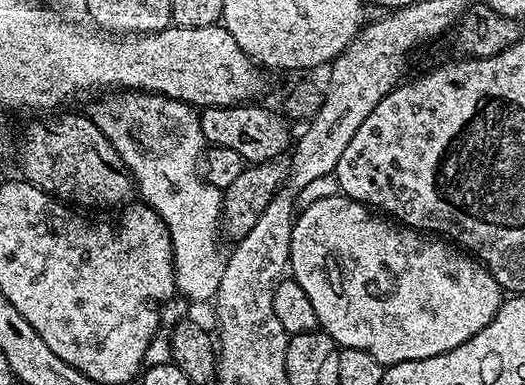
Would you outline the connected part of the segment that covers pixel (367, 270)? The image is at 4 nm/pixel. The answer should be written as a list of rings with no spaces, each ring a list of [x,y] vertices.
[[[343,195],[335,196],[320,197],[317,201],[310,202],[305,209],[303,206],[299,210],[296,220],[292,223],[290,259],[288,263],[291,280],[296,281],[298,287],[302,287],[302,291],[306,291],[310,304],[313,305],[314,311],[318,315],[319,328],[335,339],[337,345],[345,349],[366,351],[370,355],[374,355],[374,359],[378,359],[378,363],[382,363],[387,367],[389,365],[397,365],[403,361],[413,361],[414,359],[426,359],[434,355],[442,355],[446,351],[466,343],[466,339],[478,335],[478,331],[482,331],[482,327],[486,327],[486,323],[490,323],[490,319],[494,319],[494,315],[498,311],[502,300],[502,290],[494,279],[494,275],[490,275],[487,267],[481,265],[475,257],[469,255],[463,248],[457,247],[439,236],[427,231],[409,229],[395,220],[385,219],[383,216],[377,215],[369,206],[357,201],[351,201]]]

